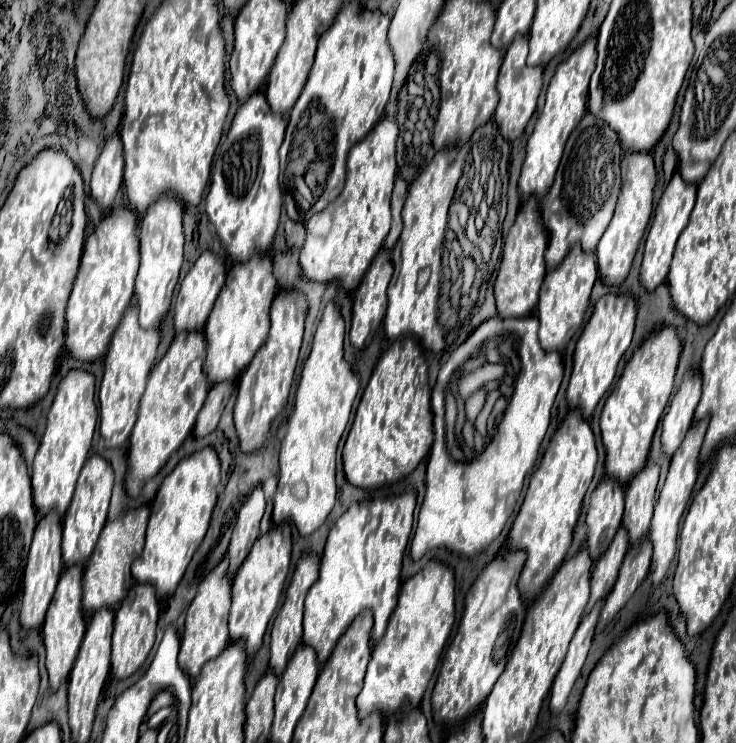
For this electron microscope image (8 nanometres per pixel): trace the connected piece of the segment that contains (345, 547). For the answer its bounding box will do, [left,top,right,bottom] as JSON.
[302,488,416,664]

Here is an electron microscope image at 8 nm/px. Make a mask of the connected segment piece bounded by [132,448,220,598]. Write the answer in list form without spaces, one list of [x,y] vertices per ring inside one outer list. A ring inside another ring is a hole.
[[[204,448],[204,450],[198,450],[186,458],[182,458],[178,462],[178,466],[164,478],[154,502],[152,502],[152,514],[150,514],[150,522],[148,522],[148,532],[146,532],[146,546],[144,546],[144,552],[142,556],[132,564],[132,576],[134,580],[138,582],[148,582],[156,588],[158,596],[172,596],[178,582],[182,580],[194,552],[198,550],[206,530],[208,530],[208,524],[210,524],[210,516],[212,516],[212,510],[216,506],[216,498],[218,498],[218,488],[220,484],[220,460],[218,460],[218,454],[214,448]]]

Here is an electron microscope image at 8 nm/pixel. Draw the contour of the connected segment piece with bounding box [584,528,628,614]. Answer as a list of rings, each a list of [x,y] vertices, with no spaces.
[[[620,528],[616,532],[608,552],[596,562],[596,566],[592,570],[592,594],[590,594],[590,602],[588,602],[586,610],[584,610],[584,614],[588,614],[592,610],[592,606],[598,600],[606,598],[608,592],[612,590],[626,550],[628,550],[628,532],[624,528]]]

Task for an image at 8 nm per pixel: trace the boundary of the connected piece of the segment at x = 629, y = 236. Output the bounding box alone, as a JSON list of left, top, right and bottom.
[596,152,656,286]

